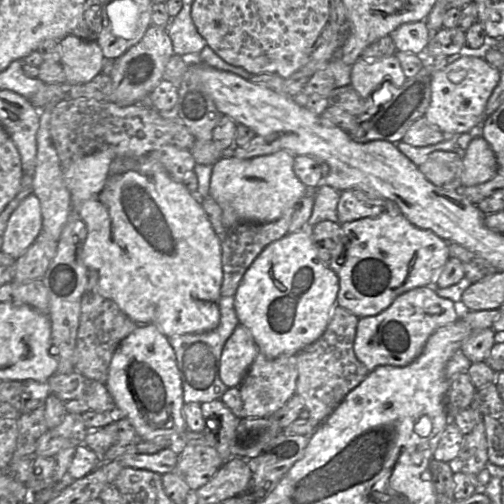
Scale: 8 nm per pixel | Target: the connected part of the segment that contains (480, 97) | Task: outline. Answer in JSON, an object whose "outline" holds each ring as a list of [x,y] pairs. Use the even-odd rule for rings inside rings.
{"outline":[[[467,52],[456,56],[444,69],[431,75],[431,101],[424,117],[446,136],[457,136],[480,128],[485,119],[489,97],[500,81],[500,71],[483,59],[482,52]]]}

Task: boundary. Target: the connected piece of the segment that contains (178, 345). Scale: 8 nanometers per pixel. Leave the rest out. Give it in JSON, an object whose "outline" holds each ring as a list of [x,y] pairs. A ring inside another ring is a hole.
{"outline":[[[234,296],[221,297],[219,302],[220,321],[218,326],[208,332],[198,334],[183,334],[167,337],[172,346],[177,367],[180,373],[184,403],[205,403],[221,399],[228,387],[220,378],[220,359],[226,341],[230,338],[237,325]]]}

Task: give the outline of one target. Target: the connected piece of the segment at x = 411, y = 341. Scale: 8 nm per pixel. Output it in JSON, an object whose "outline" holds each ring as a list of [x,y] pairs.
{"outline":[[[429,286],[411,289],[399,295],[384,311],[359,319],[354,352],[369,372],[379,366],[403,367],[422,353],[428,338],[439,328],[460,317],[461,306],[442,298]]]}

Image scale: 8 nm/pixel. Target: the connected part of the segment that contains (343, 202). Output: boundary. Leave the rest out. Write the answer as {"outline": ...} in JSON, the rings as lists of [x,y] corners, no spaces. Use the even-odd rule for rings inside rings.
{"outline":[[[349,189],[340,193],[337,207],[339,223],[348,223],[367,217],[376,217],[386,211],[386,199],[370,197],[361,189]]]}

